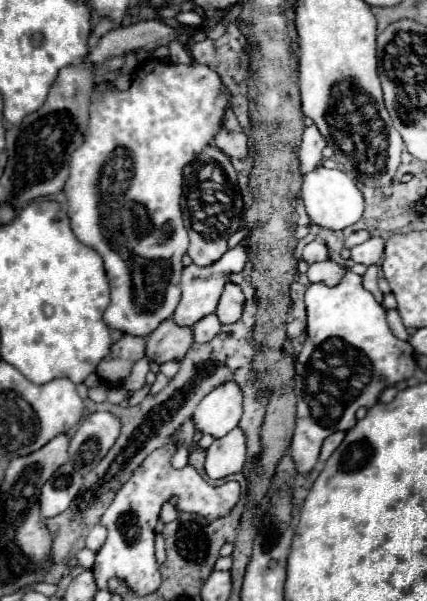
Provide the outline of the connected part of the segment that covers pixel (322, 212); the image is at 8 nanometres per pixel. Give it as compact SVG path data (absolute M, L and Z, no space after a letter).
M320 166L320 168L314 168L312 172L308 172L304 176L300 198L306 206L310 222L316 226L328 228L328 230L344 230L352 224L356 224L364 212L364 198L362 198L362 192L356 188L356 180L338 168L328 170L328 168Z

